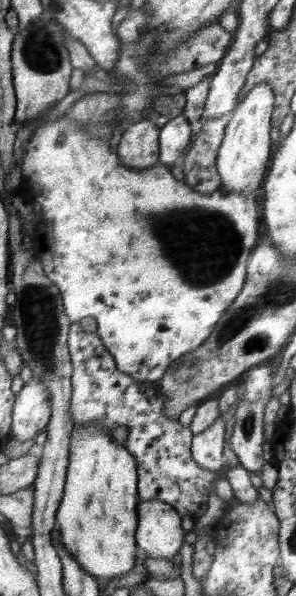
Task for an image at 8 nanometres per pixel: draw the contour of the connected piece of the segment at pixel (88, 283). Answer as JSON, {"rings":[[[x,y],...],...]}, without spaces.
{"rings":[[[64,115],[53,122],[40,124],[33,130],[33,138],[30,138],[23,158],[19,161],[19,168],[23,176],[23,187],[34,193],[35,201],[41,204],[39,219],[43,220],[43,228],[49,232],[51,240],[41,252],[40,262],[43,266],[45,277],[53,281],[61,294],[65,316],[74,323],[85,317],[91,317],[98,324],[97,334],[106,349],[113,355],[116,368],[124,374],[131,376],[136,382],[160,381],[166,371],[173,367],[173,362],[193,352],[198,346],[205,343],[209,338],[213,327],[224,314],[225,310],[235,302],[240,290],[245,284],[245,266],[249,266],[247,258],[257,242],[257,226],[259,226],[259,214],[257,214],[257,202],[255,196],[242,194],[220,187],[211,194],[203,194],[195,191],[185,179],[177,180],[171,175],[169,167],[162,163],[154,164],[149,168],[137,170],[134,167],[123,165],[120,158],[117,158],[115,149],[110,143],[99,142],[98,136],[89,136],[90,130],[84,130],[78,122],[71,122]]]}

